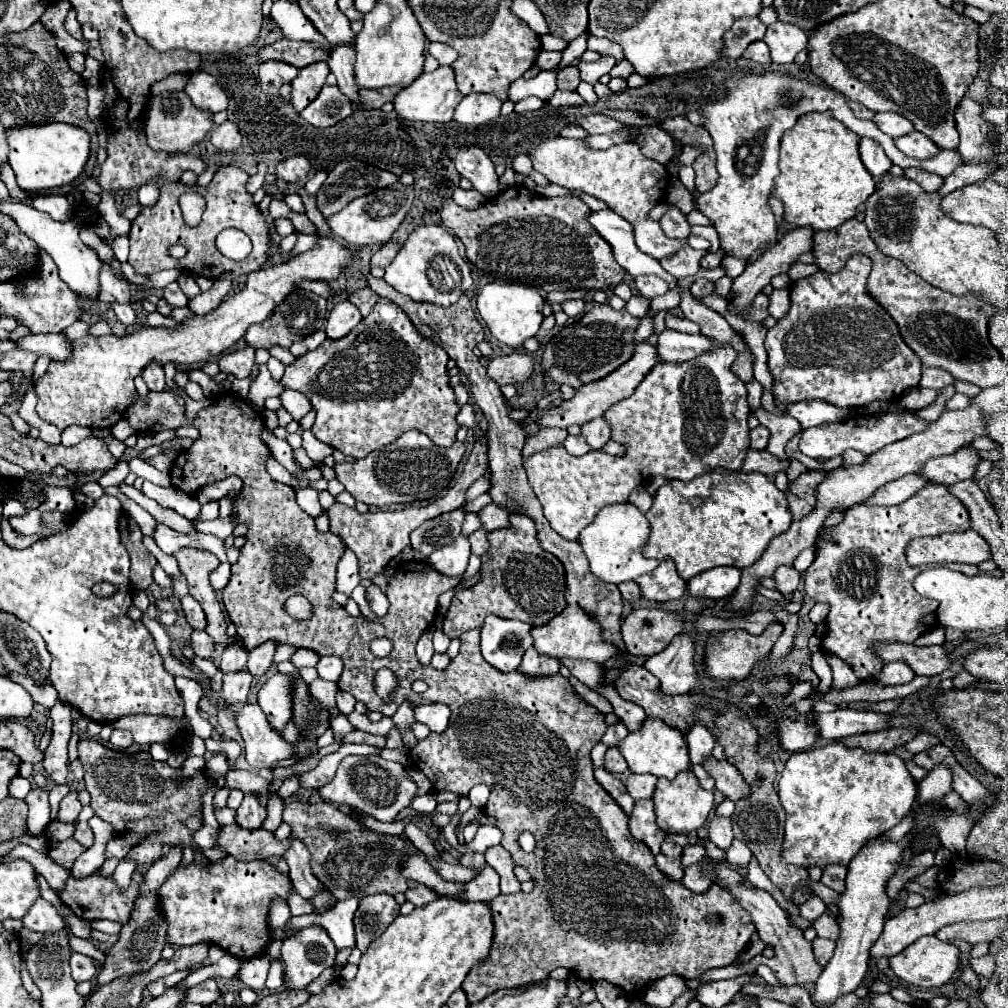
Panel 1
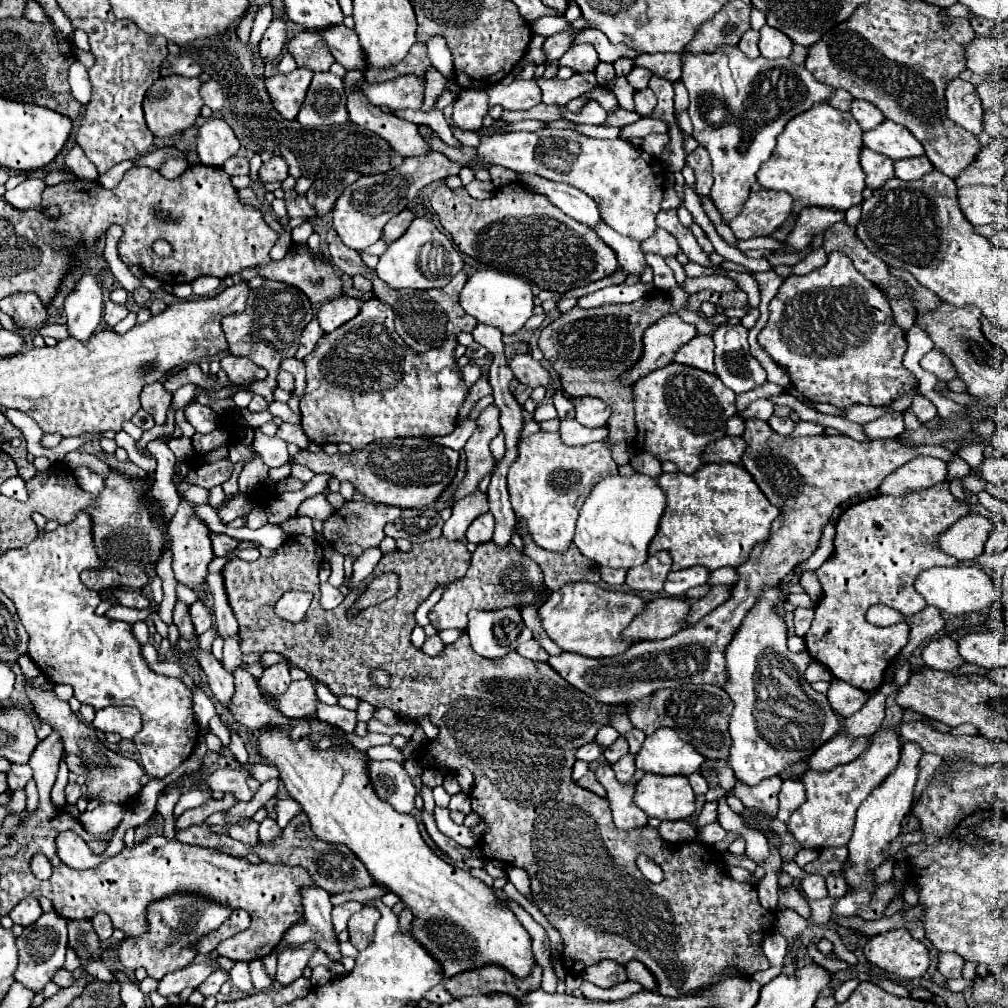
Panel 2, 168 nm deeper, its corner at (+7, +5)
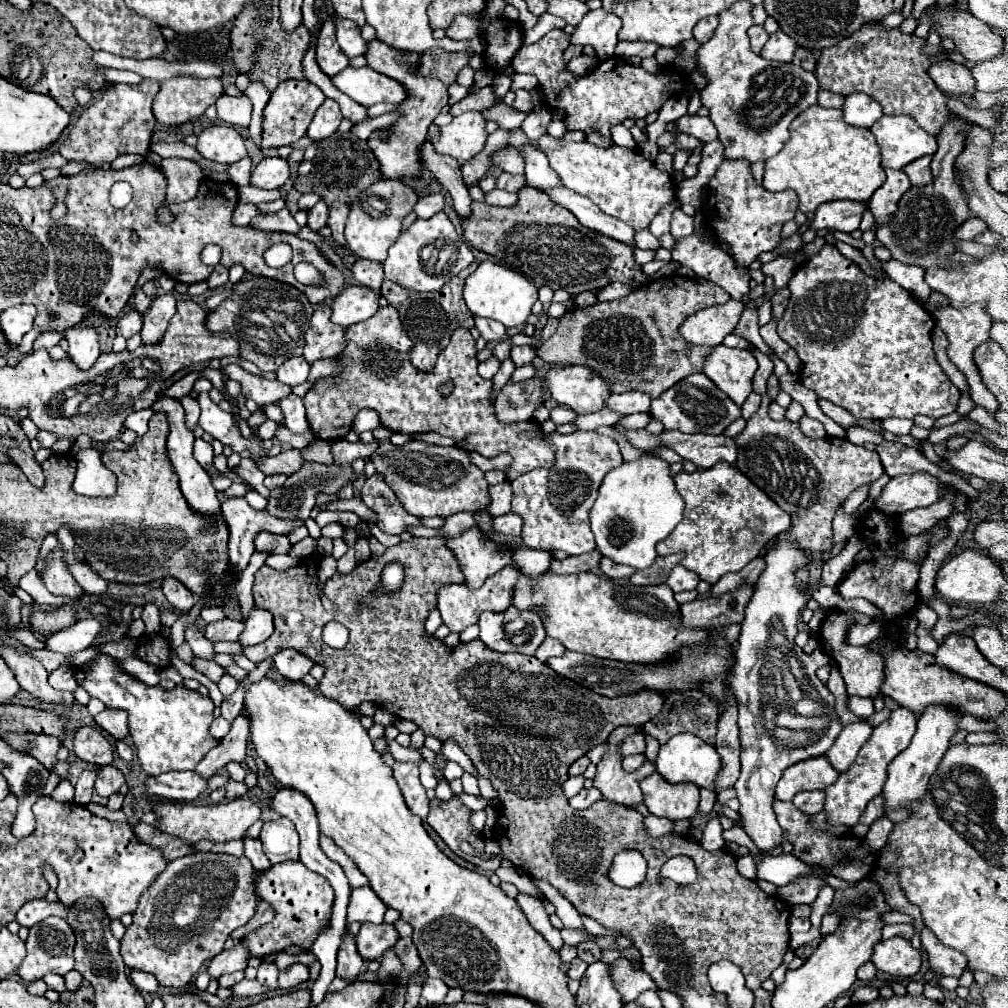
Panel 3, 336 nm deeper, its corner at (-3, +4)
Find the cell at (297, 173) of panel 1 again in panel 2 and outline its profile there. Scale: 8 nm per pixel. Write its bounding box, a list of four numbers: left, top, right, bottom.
[260,156,288,182]

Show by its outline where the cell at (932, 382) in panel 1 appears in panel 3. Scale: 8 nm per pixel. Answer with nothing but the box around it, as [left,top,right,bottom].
[934,305,1000,413]

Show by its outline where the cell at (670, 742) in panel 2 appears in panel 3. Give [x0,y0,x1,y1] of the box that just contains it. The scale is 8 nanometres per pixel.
[656,733,722,791]

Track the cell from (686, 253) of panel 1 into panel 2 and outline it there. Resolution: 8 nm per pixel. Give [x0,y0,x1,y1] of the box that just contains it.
[642,228,680,258]

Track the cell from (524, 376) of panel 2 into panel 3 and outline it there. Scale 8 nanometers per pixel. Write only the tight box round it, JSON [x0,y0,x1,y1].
[546,367,610,415]

